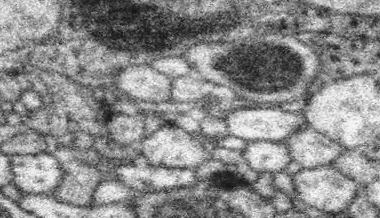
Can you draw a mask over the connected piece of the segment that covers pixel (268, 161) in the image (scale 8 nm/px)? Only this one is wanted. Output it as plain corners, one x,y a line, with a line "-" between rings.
252,141
243,150
246,166
256,172
276,173
283,171
291,161
295,161
290,154
288,142
281,141

